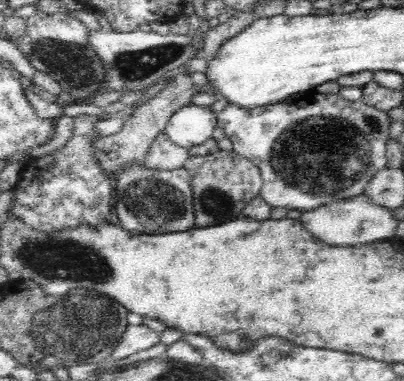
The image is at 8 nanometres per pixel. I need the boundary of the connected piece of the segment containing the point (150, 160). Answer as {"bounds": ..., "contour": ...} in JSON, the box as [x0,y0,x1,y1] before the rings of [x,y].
{"bounds":[143,131,192,171],"contour":[[[163,131],[152,142],[151,150],[148,151],[143,164],[148,169],[157,169],[158,171],[172,171],[182,168],[192,152],[185,150],[184,147],[174,145]]]}

